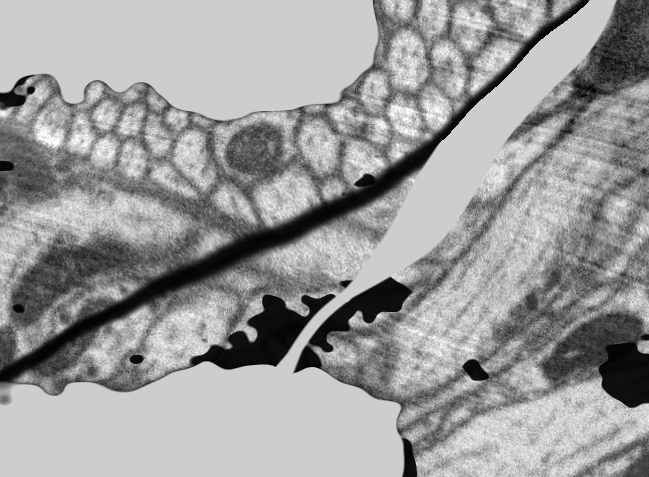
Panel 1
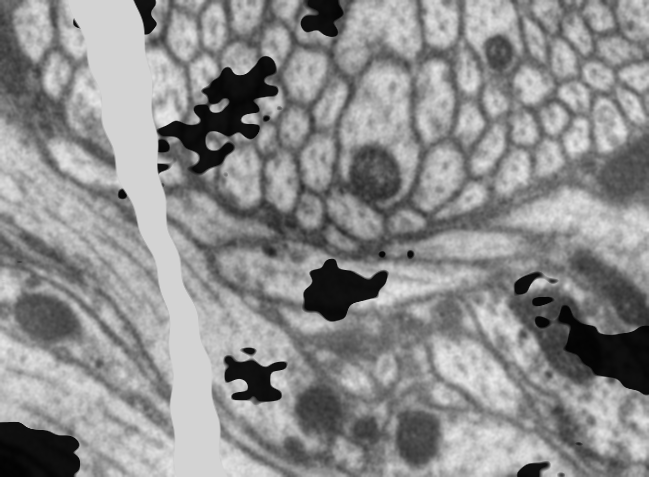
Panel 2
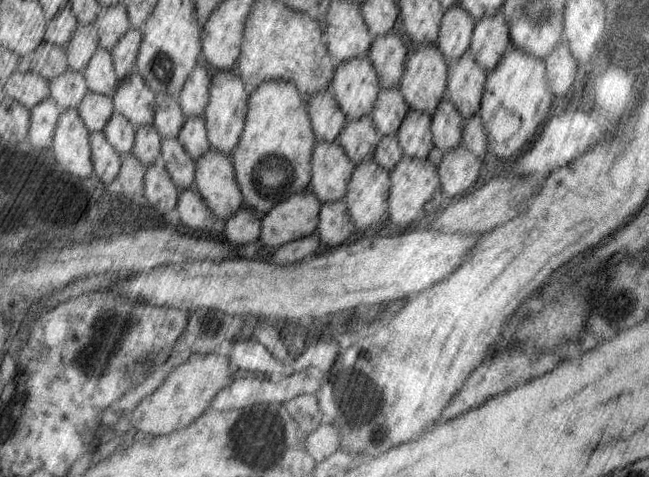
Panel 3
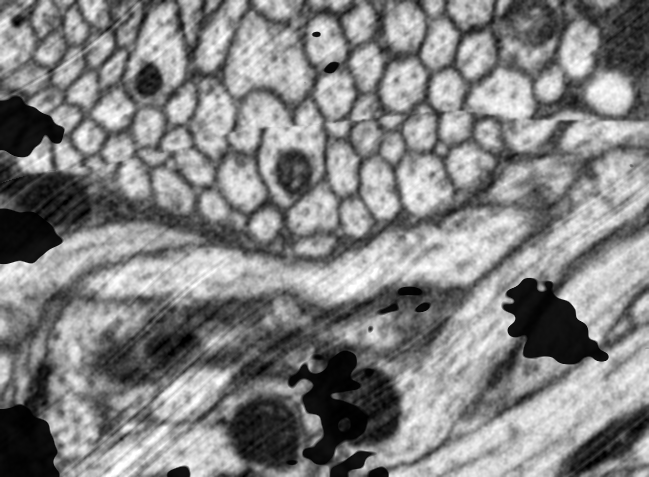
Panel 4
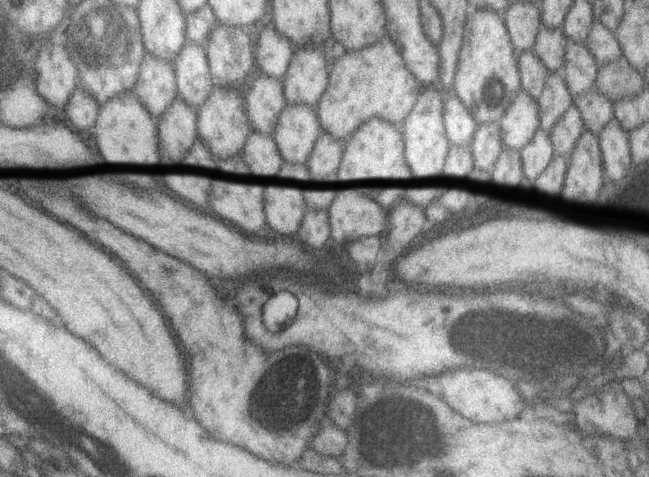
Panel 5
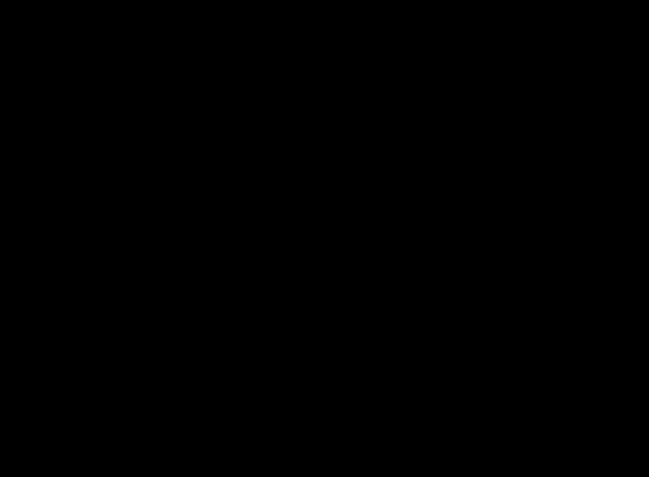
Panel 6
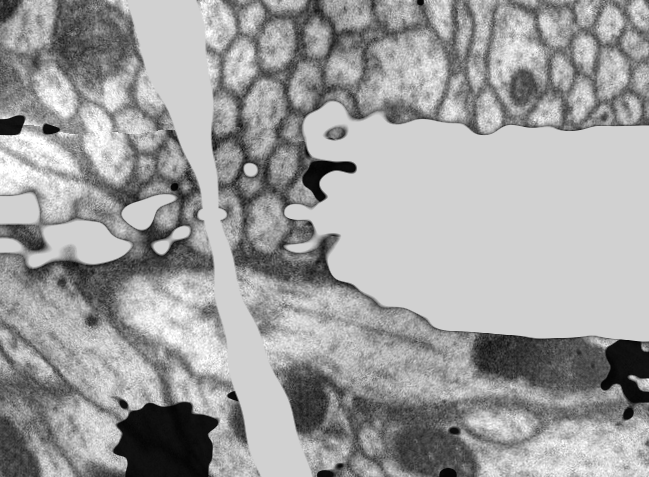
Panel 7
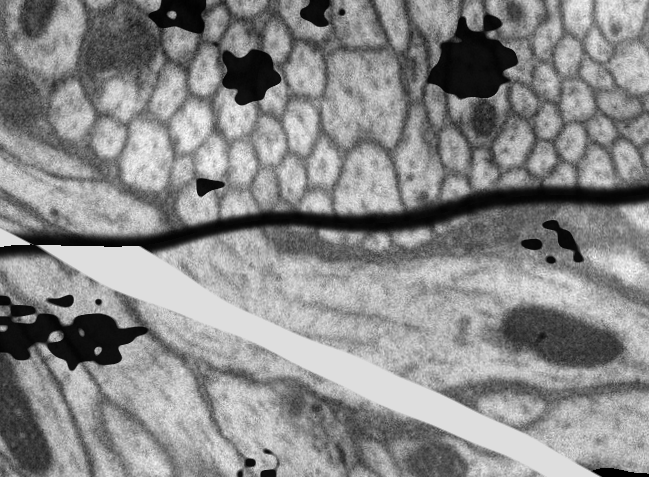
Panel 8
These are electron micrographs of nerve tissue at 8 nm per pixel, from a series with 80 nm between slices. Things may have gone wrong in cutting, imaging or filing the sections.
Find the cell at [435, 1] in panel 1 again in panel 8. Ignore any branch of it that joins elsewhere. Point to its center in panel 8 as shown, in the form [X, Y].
[205, 73]

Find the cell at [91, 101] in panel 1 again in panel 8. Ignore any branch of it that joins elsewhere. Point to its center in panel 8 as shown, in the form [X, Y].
[571, 142]

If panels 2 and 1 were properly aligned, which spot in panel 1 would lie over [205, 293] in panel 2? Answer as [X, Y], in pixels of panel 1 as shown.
[460, 301]

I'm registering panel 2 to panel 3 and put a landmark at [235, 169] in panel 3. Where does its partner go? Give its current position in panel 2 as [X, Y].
[416, 174]

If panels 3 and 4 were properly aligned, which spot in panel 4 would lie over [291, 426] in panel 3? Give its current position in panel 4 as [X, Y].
[304, 422]

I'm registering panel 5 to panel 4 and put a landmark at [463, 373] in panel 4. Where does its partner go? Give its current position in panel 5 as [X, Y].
[207, 353]

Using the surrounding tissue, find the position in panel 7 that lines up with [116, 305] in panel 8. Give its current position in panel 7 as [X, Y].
[81, 310]

